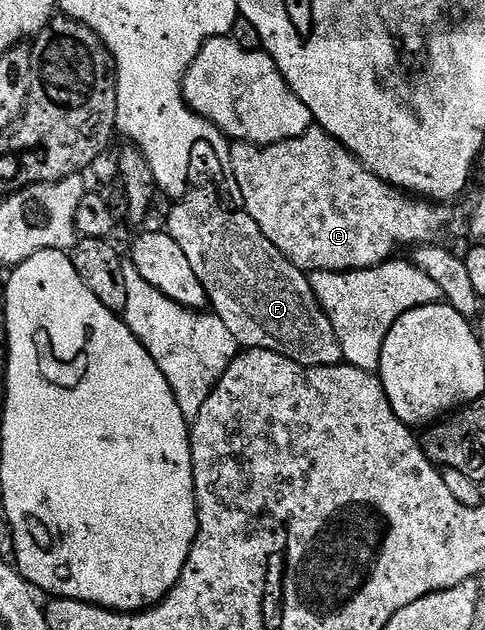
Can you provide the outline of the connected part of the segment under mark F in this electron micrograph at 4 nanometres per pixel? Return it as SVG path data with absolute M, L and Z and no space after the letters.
M216 170L214 178L209 177L203 185L197 185L183 199L171 205L168 220L164 224L178 246L185 251L194 274L202 282L213 313L222 318L230 334L234 334L241 349L261 348L274 350L307 368L329 368L344 359L338 338L329 316L321 309L314 294L309 275L294 266L277 247L274 247L258 224L240 208L224 204L217 186L220 173Z

